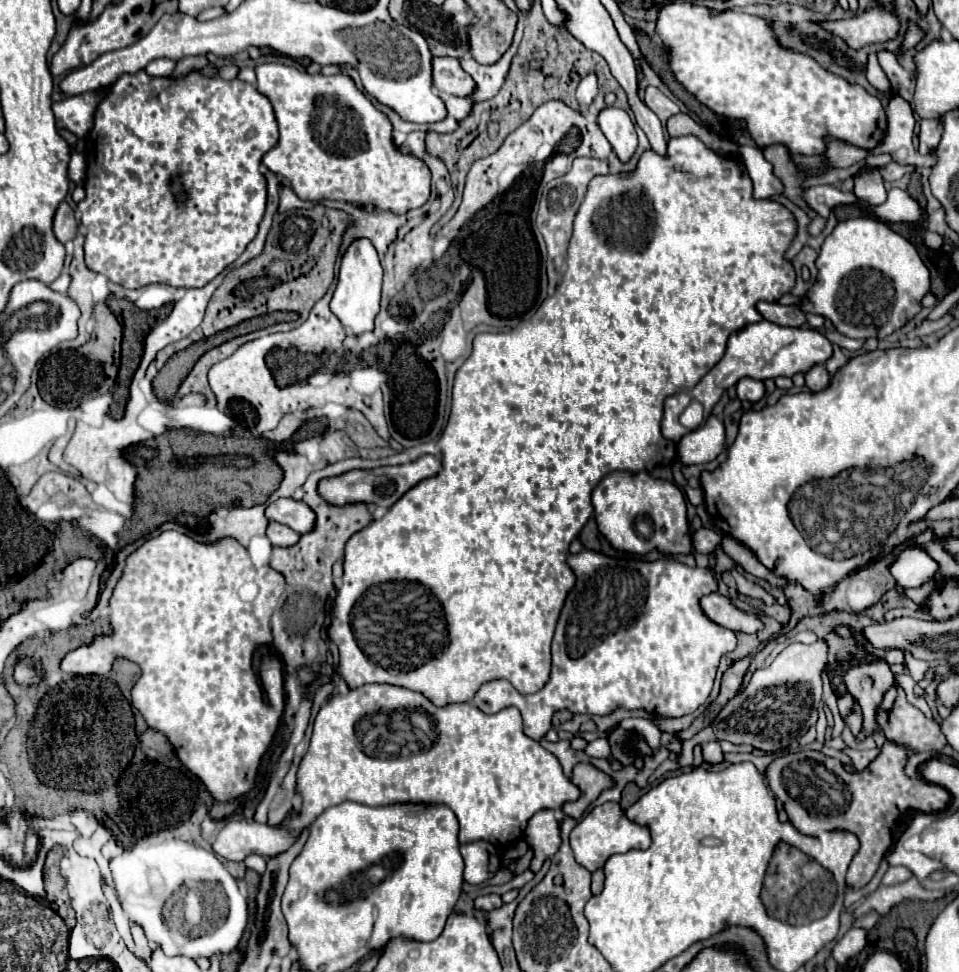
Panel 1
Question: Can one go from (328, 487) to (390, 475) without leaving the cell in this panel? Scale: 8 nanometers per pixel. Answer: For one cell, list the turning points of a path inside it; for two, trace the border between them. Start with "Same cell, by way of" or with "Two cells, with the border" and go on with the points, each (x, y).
Same cell, by way of (367, 476)

